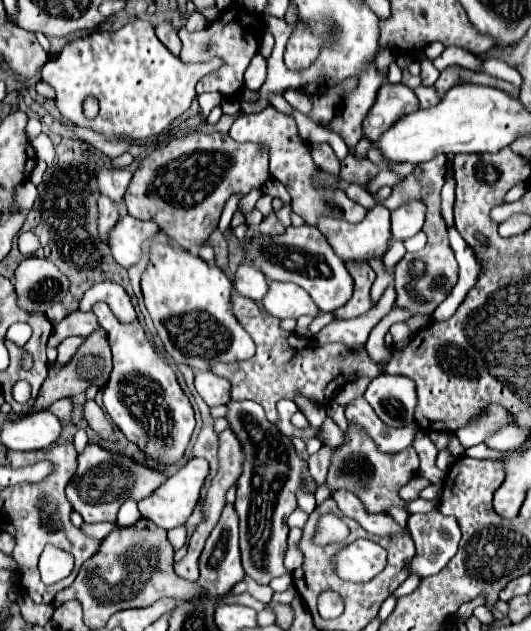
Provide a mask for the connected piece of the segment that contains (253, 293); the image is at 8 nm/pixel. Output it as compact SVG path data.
M243 264L237 268L237 274L235 274L235 290L241 296L259 302L267 294L269 284L267 284L267 278L263 276L261 270Z

